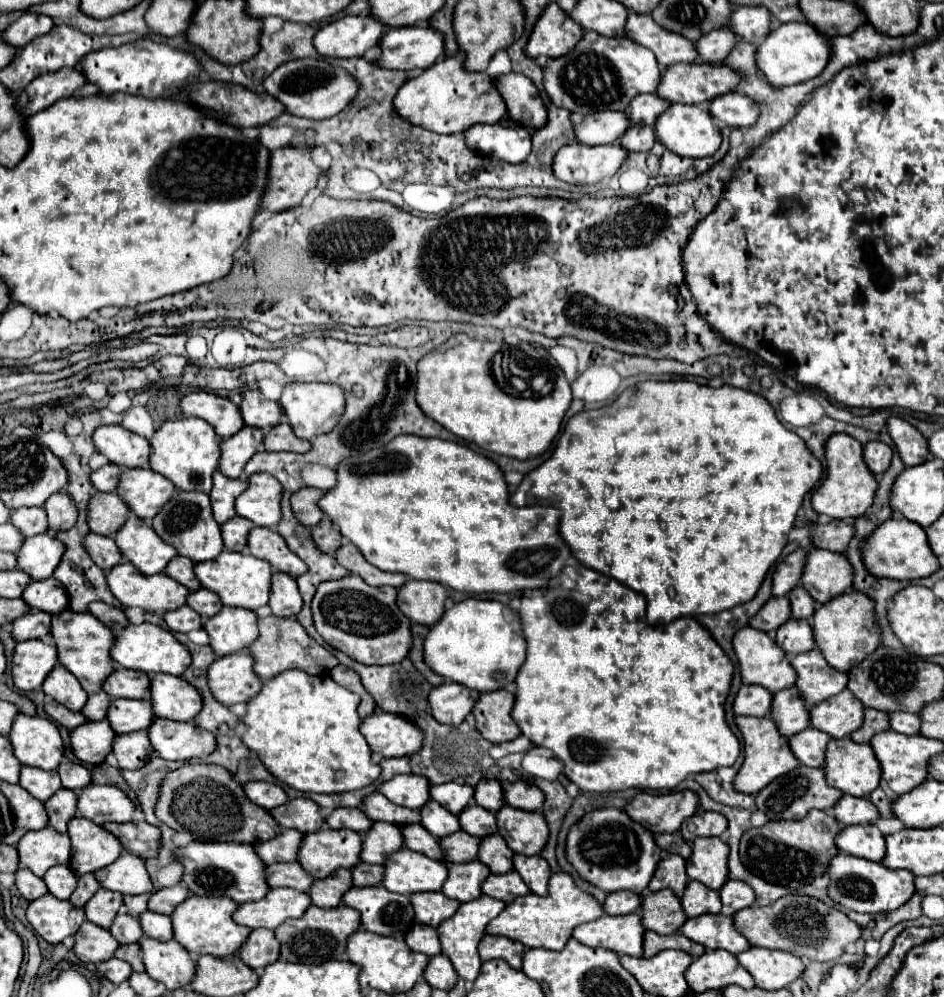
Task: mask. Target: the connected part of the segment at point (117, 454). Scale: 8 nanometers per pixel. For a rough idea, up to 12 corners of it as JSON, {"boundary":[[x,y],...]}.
{"boundary":[[97,427],[95,449],[117,467],[149,467],[149,441]]}

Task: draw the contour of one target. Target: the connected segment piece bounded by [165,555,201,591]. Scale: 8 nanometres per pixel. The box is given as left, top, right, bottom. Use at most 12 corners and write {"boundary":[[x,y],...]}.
{"boundary":[[175,555],[165,573],[189,591],[201,583],[193,573],[193,561]]}

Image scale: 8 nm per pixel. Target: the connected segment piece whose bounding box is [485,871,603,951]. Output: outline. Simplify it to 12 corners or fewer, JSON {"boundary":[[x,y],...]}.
{"boundary":[[573,877],[507,903],[489,935],[559,951],[603,915]]}

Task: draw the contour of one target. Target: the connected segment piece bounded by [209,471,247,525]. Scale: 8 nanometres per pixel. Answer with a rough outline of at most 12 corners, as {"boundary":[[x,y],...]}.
{"boundary":[[215,471],[211,487],[213,519],[221,525],[235,515],[235,499],[245,479]]}

